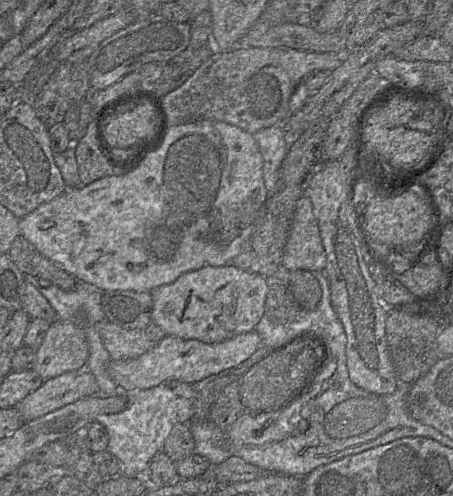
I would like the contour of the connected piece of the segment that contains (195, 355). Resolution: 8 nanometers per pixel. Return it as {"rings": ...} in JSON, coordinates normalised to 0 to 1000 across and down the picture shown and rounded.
{"rings":[[[563,665],[470,694],[369,675],[329,708],[300,722],[274,728],[247,726],[236,750],[258,778],[278,788],[338,782],[382,764],[426,774],[530,736],[576,698],[576,681]]]}

